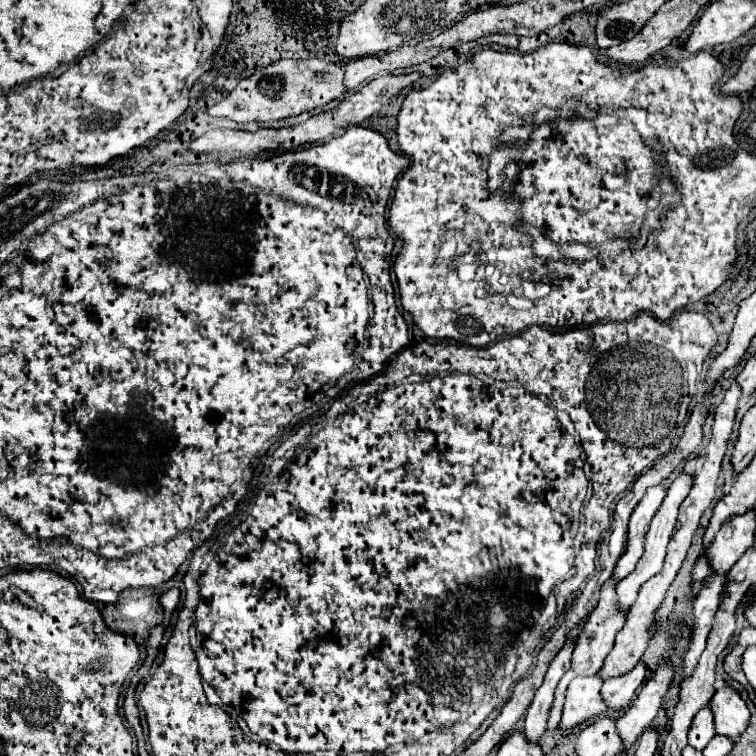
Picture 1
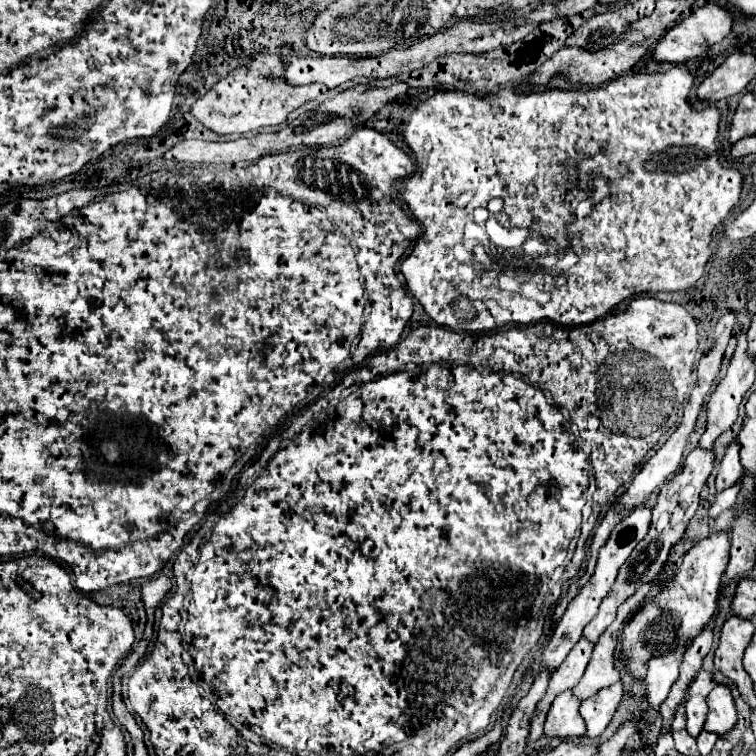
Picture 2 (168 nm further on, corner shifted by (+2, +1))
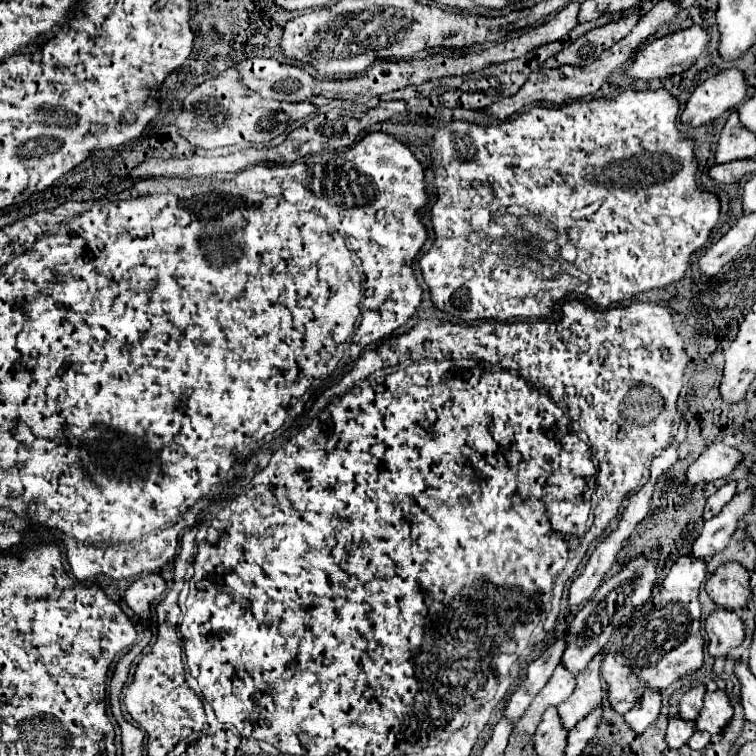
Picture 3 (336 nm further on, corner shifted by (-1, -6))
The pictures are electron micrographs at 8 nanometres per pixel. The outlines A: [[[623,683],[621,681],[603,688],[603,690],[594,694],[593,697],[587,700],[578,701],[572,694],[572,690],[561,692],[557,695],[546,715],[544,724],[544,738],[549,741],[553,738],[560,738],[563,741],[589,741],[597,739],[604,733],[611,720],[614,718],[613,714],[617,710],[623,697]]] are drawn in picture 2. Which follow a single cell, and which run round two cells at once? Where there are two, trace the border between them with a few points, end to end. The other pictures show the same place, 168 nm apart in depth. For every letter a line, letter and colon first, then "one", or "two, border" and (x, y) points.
A: two, border (580, 701), (578, 714), (585, 726), (583, 739)

